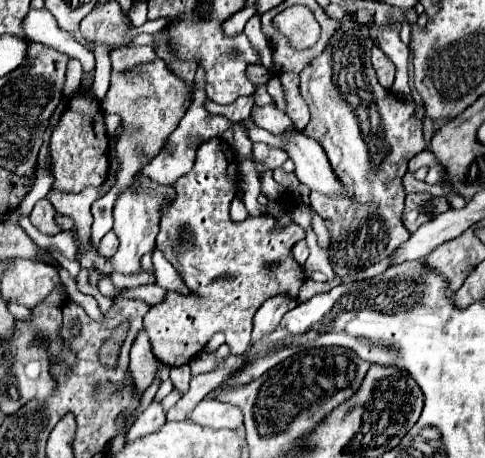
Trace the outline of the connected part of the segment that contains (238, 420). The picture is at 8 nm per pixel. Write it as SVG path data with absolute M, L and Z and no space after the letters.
M202 399L190 413L188 419L212 427L212 429L236 429L242 425L242 415L238 407L232 407L230 403L222 403L216 399Z

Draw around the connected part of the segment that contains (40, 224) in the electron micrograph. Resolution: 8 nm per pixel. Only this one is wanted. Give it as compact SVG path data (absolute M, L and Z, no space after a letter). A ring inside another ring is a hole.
M42 199L42 201L38 201L38 203L34 205L32 215L30 215L30 221L32 221L32 225L34 225L36 229L40 229L44 235L56 235L56 233L60 233L60 229L58 229L58 225L56 225L54 217L56 217L54 207L50 205L48 199Z

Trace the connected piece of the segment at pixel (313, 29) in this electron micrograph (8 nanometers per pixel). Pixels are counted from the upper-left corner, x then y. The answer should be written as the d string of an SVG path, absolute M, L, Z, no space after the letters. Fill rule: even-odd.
M295 5L276 15L274 25L288 37L296 49L308 49L318 41L320 27L313 13L306 7Z

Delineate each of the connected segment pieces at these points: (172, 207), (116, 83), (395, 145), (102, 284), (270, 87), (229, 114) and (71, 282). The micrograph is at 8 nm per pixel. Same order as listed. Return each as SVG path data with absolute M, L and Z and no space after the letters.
M208 139L198 147L192 171L180 177L176 201L164 207L156 249L164 253L192 291L190 295L168 291L166 299L144 315L152 353L168 367L190 363L218 331L226 335L232 355L242 355L250 347L252 319L258 307L284 289L296 297L304 283L304 271L292 257L292 247L304 239L304 229L292 223L276 231L276 219L268 214L248 217L242 223L232 221L228 209L238 185L240 173L234 149L222 139Z
M162 59L142 63L140 67L128 69L122 73L112 73L110 91L102 99L102 107L106 113L118 113L122 117L124 133L116 145L116 155L120 159L118 181L102 199L92 203L94 249L98 249L100 239L112 229L112 203L116 201L120 187L124 187L124 183L128 183L132 179L136 169L142 169L150 159L154 159L162 151L166 139L176 129L176 123L184 117L184 113L192 101L190 97L192 97L192 89L186 87L186 83L182 79L178 79L174 73L170 73Z
M346 11L340 27L328 41L324 53L310 61L300 73L300 95L310 107L312 121L304 129L304 133L316 139L328 155L328 161L342 181L340 193L324 195L312 193L310 207L330 223L330 265L338 277L354 275L382 259L386 259L404 239L408 239L408 231L400 221L404 209L404 185L402 177L406 175L406 163L426 149L422 137L422 119L424 119L424 105L416 105L414 101L400 101L390 91L378 85L376 71L370 63L370 51L374 47L374 39L370 35L370 27L358 23L352 13Z
M108 275L98 281L98 289L100 289L100 293L102 293L104 297L108 297L108 299L114 299L118 293L122 293L122 289L118 289L118 287L112 285L112 281L110 281Z
M274 76L273 78L270 78L268 82L266 83L266 89L267 89L267 92L275 100L275 104L277 108L285 112L286 101L285 101L284 91L282 89L282 85L280 83L279 77Z
M242 96L228 106L219 105L207 98L205 107L213 114L222 115L230 119L233 123L238 123L250 117L253 105L254 100L252 96Z
M52 262L50 264L58 269L60 279L68 292L69 299L81 305L92 319L102 321L104 316L98 307L97 301L92 296L85 295L78 290L75 280L65 268Z

